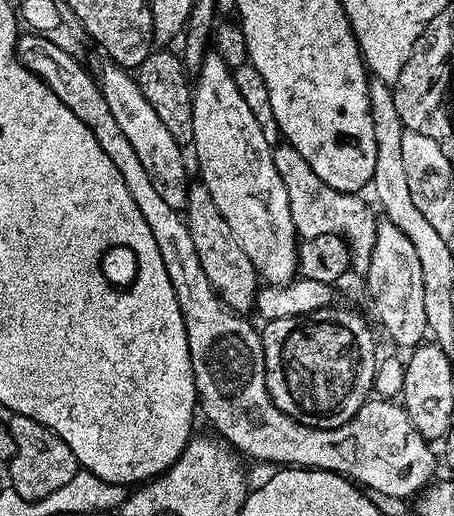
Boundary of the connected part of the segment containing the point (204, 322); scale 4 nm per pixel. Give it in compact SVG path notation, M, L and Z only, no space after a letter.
M24 32L17 37L16 54L20 62L38 75L58 96L58 100L62 100L62 104L66 104L66 108L70 108L70 112L74 112L74 116L78 116L78 120L82 120L82 124L86 124L94 132L98 144L102 144L102 152L106 152L106 156L114 160L114 168L118 168L126 188L130 188L130 196L134 196L138 212L142 212L146 224L150 224L150 232L154 232L154 240L158 243L158 252L162 252L162 264L166 264L170 284L174 284L174 296L178 296L178 308L186 324L186 340L190 348L198 406L203 417L205 414L212 421L211 429L216 431L233 450L246 456L249 454L260 462L280 462L276 464L284 468L311 468L329 470L335 474L341 473L345 478L369 491L386 492L388 496L411 499L419 495L433 481L432 473L436 470L438 454L428 447L431 446L429 439L423 438L418 428L414 428L403 405L392 400L369 400L346 424L338 428L321 430L302 424L279 410L266 388L264 349L260 330L252 327L244 319L247 317L243 313L231 310L216 294L206 272L202 272L202 260L198 260L198 251L194 248L194 236L190 236L185 215L170 208L170 204L166 204L166 200L162 200L162 195L155 190L146 168L142 168L142 163L138 160L138 152L134 152L130 140L126 140L122 128L118 128L118 120L114 120L114 112L110 112L110 104L106 104L106 96L102 94L95 75L89 73L79 59L33 32Z

